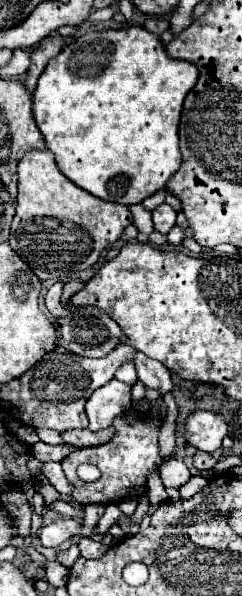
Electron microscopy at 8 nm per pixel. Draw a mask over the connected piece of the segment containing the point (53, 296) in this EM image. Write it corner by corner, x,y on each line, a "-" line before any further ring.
54,283
46,293
46,307
54,317
64,317
64,315
70,313
68,305
64,305
62,299
60,299
62,297
62,287
64,287
64,283

